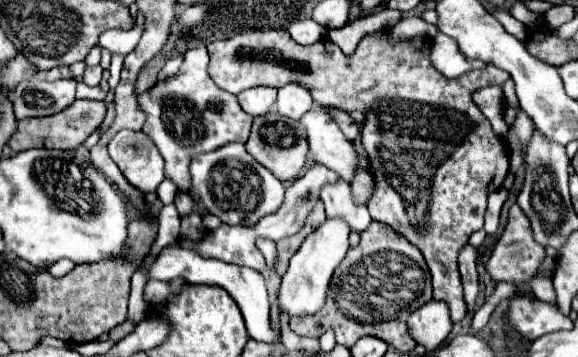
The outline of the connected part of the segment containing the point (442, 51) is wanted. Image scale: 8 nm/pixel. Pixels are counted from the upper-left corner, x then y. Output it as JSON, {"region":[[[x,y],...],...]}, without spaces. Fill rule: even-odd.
{"region":[[[438,34],[434,38],[432,48],[430,48],[430,62],[446,78],[458,78],[458,76],[470,72],[470,68],[486,66],[484,62],[466,62],[466,58],[462,58],[456,42],[452,38],[446,38],[446,34]]]}

